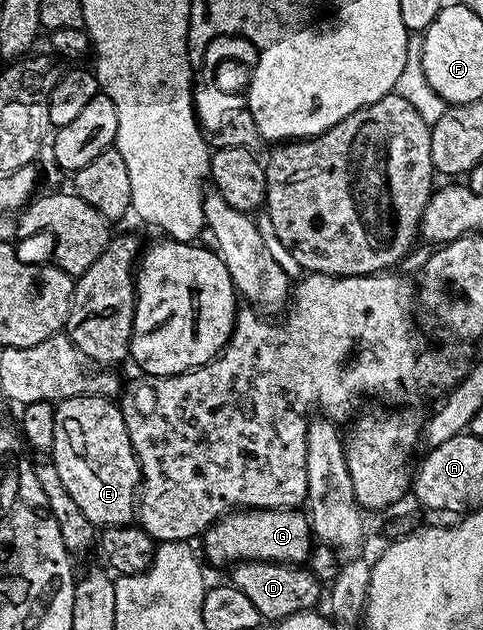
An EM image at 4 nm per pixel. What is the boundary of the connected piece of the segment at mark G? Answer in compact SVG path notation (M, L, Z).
M236 508L218 518L201 535L203 550L215 566L230 567L237 562L290 562L303 564L313 551L313 535L308 515L299 508L252 510Z

